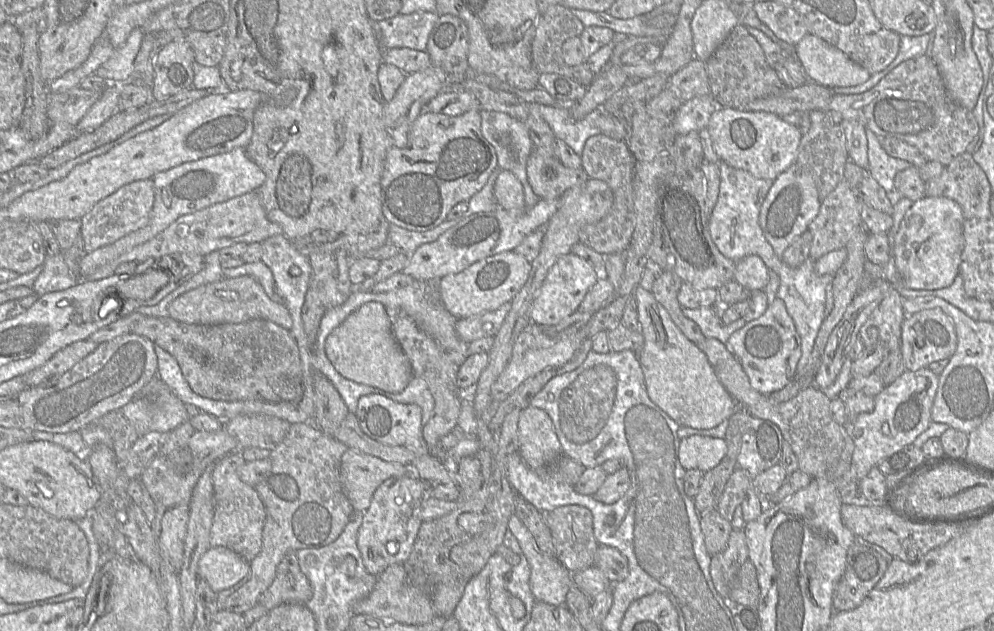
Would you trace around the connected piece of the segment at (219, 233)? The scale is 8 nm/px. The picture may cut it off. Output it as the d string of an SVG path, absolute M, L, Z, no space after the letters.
M251 191L179 217L155 237L99 267L84 280L101 280L111 277L116 274L117 267L125 262L141 262L148 258L175 253L206 256L213 251L220 251L222 248L236 243L262 243L271 236L282 234L282 227L267 218L257 191Z

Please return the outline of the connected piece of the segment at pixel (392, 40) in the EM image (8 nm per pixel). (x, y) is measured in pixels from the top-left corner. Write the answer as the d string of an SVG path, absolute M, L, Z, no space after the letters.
M417 11L408 15L397 14L377 23L382 49L410 48L426 51L429 35L439 20L437 13Z

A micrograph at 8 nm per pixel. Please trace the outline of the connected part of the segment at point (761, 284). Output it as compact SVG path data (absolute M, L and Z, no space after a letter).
M745 256L735 266L734 279L747 291L764 291L769 282L769 268L760 256Z

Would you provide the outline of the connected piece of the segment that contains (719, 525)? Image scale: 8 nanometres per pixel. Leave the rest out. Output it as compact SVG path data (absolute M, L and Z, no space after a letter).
M717 509L700 514L701 530L710 556L724 551L733 526Z

